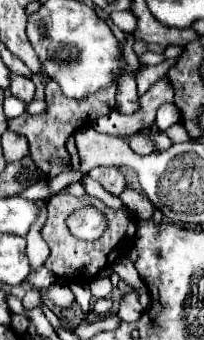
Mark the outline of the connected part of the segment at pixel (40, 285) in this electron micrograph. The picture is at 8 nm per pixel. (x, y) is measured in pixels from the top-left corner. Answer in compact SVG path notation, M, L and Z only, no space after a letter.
M40 267L28 276L28 283L38 289L47 289L56 280L56 276L46 267Z

